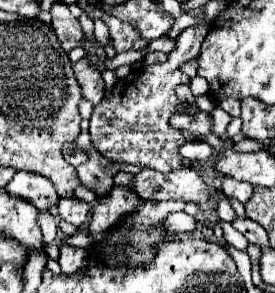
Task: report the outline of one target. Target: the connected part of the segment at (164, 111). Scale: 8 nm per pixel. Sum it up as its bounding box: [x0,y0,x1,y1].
[90,26,208,172]

